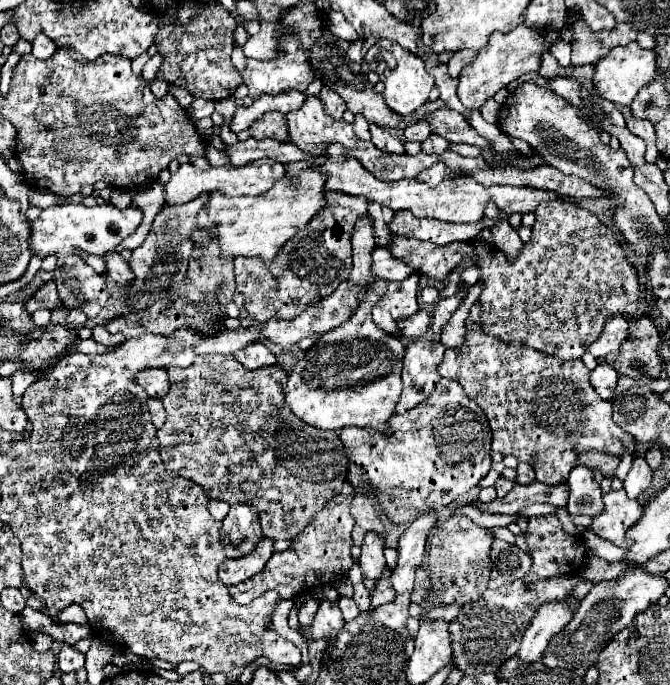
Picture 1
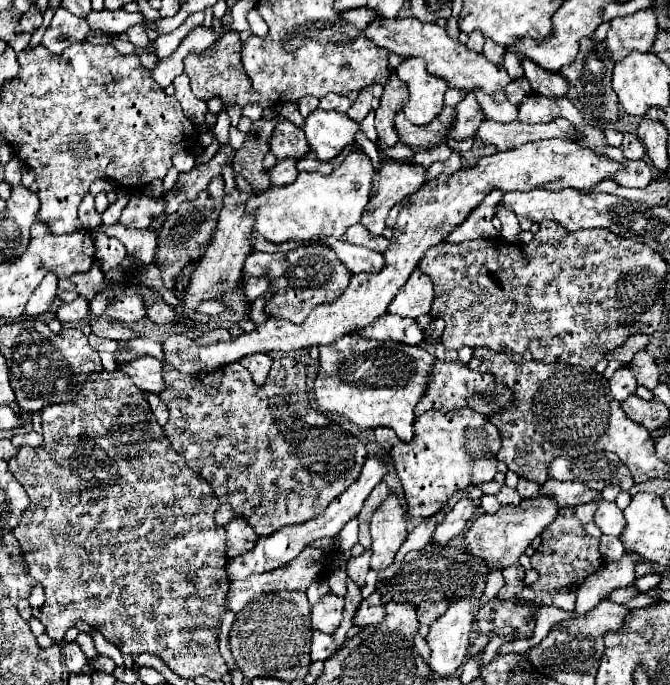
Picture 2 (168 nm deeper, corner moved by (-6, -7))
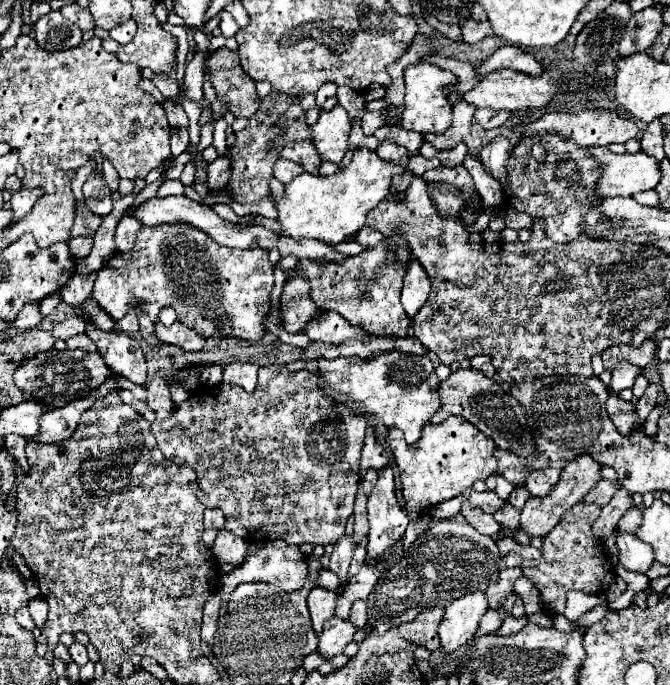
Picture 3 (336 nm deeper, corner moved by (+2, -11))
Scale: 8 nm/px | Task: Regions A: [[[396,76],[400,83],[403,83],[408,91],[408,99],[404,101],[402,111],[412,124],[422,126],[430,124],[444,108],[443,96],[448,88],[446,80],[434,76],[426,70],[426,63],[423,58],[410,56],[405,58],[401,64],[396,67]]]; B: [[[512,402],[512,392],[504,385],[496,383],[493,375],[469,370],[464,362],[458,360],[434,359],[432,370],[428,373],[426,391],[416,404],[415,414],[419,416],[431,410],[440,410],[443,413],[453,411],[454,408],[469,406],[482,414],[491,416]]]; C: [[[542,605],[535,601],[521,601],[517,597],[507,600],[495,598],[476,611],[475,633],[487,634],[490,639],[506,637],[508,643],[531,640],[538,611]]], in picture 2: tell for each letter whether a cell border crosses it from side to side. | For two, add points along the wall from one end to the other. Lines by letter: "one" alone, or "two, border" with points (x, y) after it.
A: one
B: one
C: one

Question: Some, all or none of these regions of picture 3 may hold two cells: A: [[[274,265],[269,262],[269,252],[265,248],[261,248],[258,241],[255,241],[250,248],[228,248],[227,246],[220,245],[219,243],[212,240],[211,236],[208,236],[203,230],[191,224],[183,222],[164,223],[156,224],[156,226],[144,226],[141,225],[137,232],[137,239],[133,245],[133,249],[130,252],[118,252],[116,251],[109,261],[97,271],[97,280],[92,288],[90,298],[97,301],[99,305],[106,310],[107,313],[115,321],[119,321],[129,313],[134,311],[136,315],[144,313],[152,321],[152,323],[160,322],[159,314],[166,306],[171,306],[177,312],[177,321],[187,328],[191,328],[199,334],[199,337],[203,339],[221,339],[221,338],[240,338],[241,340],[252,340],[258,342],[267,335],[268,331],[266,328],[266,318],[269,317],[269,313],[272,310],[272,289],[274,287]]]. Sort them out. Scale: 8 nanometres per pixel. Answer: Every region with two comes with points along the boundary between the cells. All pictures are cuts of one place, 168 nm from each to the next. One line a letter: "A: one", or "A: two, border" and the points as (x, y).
A: one

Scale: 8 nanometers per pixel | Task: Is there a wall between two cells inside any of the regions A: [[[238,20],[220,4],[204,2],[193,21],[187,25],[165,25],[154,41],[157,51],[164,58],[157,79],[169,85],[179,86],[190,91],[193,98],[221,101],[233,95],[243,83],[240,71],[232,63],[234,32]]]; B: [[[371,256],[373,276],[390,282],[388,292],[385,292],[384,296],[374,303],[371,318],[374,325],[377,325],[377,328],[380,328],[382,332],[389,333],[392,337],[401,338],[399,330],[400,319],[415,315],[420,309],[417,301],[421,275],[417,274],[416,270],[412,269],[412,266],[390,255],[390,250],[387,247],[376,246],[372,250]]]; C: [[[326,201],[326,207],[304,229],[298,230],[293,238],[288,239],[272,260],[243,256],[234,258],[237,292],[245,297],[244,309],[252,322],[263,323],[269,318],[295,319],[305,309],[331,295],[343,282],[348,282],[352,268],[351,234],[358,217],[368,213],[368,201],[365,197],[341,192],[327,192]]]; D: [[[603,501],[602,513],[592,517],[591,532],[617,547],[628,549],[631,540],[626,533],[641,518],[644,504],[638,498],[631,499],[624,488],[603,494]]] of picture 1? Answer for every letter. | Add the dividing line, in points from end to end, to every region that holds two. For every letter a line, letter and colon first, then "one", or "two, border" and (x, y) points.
A: one
B: two, border (416, 272), (408, 275), (403, 280), (390, 282)
C: one
D: one

